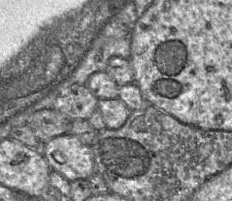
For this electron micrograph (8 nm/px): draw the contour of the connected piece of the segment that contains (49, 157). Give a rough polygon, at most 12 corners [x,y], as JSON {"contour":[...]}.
{"contour":[[70,133],[42,143],[50,168],[69,182],[96,172],[92,148]]}

